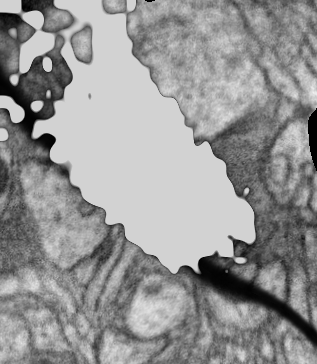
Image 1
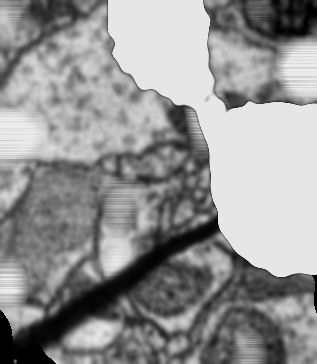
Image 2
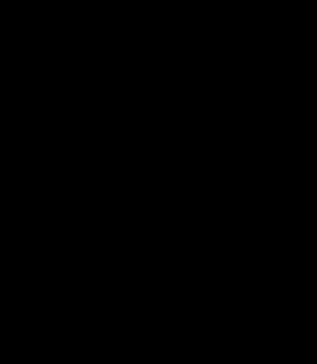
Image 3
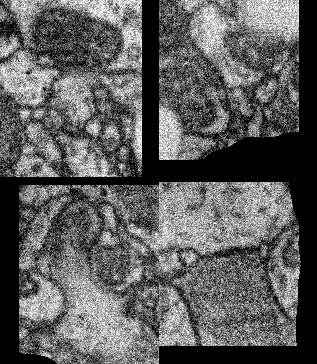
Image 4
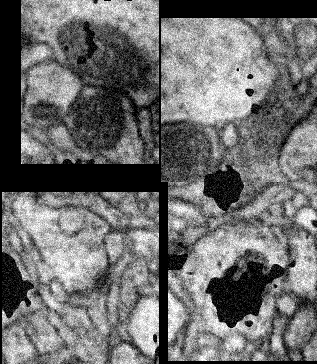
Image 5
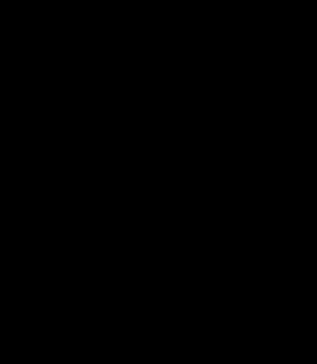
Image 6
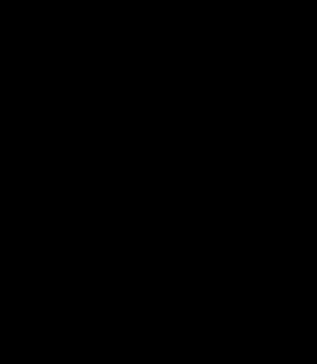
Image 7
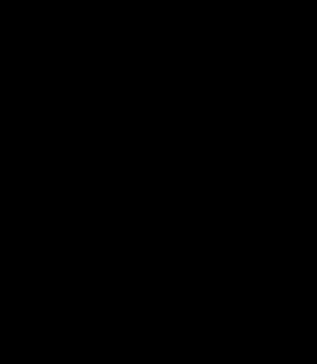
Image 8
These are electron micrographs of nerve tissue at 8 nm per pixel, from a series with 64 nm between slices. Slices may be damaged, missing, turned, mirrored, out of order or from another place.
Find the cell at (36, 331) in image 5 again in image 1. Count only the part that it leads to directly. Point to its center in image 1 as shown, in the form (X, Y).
(48, 337)

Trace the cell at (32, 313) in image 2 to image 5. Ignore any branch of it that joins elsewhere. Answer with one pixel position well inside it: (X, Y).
(302, 280)

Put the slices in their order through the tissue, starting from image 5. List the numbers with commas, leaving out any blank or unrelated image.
5, 1, 4, 2

